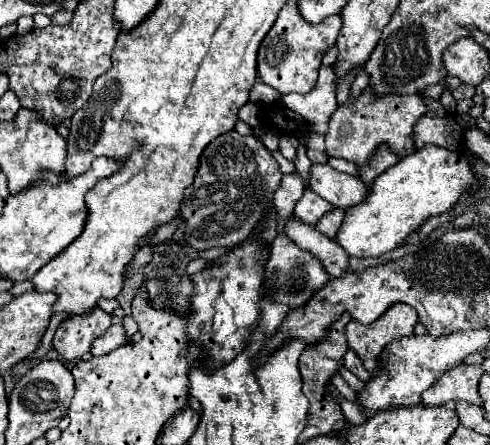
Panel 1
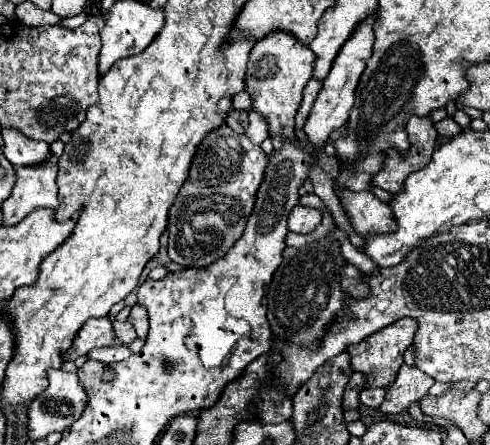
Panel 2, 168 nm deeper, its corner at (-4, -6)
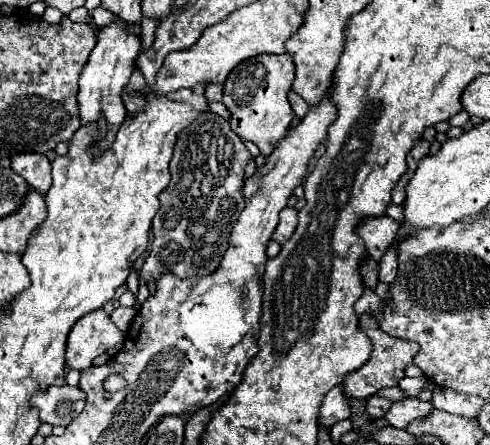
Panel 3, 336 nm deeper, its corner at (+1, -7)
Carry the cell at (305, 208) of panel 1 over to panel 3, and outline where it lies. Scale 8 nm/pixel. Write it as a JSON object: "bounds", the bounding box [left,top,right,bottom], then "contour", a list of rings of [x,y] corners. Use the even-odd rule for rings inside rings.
{"bounds":[272,207,298,243],"contour":[[[286,207],[280,211],[280,223],[272,235],[274,241],[286,243],[292,237],[292,231],[296,229],[296,215],[298,215],[298,209],[294,207]]]}

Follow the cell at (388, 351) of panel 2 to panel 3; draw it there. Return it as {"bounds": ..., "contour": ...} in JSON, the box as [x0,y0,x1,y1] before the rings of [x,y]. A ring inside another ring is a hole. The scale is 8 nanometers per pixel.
{"bounds":[344,315,418,399],"contour":[[[362,315],[360,321],[358,321],[358,329],[364,331],[370,337],[370,341],[372,341],[372,353],[370,353],[370,359],[360,369],[356,369],[356,371],[352,371],[352,373],[346,375],[346,379],[344,379],[344,385],[346,385],[344,393],[348,397],[364,399],[364,397],[374,395],[382,387],[398,385],[398,381],[404,377],[406,365],[412,363],[412,357],[418,351],[418,343],[412,343],[410,339],[396,339],[396,337],[384,333],[380,329],[376,317],[372,317],[372,315]]]}

